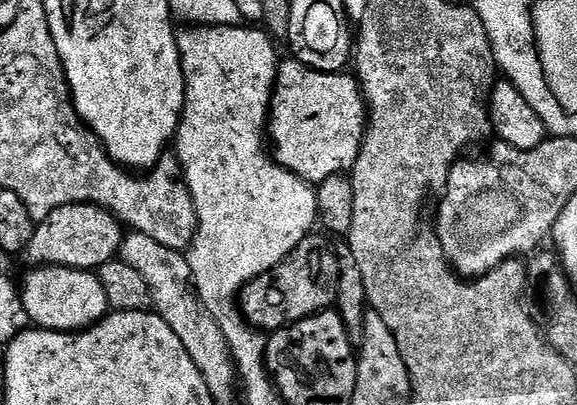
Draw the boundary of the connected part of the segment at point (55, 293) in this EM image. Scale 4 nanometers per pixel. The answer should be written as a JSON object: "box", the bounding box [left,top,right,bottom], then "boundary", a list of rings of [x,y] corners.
{"box":[19,265,110,332],"boundary":[[[38,265],[29,271],[19,289],[29,321],[36,327],[54,332],[81,331],[110,311],[102,283],[88,269]]]}

